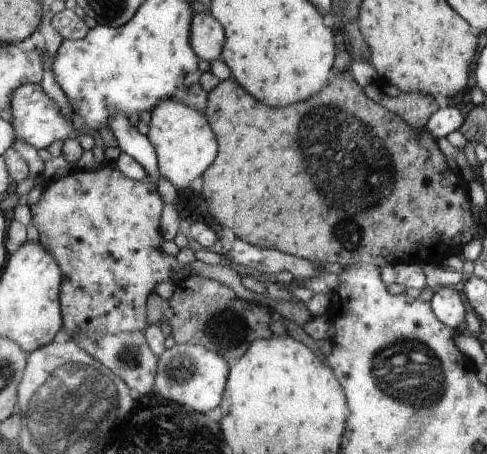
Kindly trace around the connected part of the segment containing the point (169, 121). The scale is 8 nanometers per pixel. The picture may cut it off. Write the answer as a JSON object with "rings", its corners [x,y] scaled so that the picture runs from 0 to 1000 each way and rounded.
{"rings":[[[361,218],[335,220],[310,242],[302,297],[322,339],[326,379],[355,401],[363,419],[386,414],[390,401],[402,396],[444,348],[448,317],[427,269],[419,242]]]}

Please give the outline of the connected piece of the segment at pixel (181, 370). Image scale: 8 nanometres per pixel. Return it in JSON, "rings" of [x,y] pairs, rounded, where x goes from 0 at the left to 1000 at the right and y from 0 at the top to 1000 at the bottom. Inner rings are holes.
{"rings":[[[347,756],[345,767],[324,786],[322,826],[314,857],[343,885],[394,894],[394,903],[411,903],[415,912],[444,899],[460,872],[464,841],[470,841],[470,797],[448,775],[411,756]]]}

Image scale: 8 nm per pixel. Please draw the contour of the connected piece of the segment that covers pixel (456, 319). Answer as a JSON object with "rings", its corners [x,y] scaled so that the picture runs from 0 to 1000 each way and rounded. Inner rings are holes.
{"rings":[[[924,628],[899,632],[881,665],[903,709],[928,718],[930,725],[951,722],[953,696],[961,681],[949,652],[932,634]]]}

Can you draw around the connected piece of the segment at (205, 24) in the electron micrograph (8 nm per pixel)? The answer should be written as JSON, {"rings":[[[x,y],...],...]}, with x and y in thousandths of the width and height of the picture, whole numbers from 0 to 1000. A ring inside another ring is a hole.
{"rings":[[[402,29],[392,55],[392,101],[423,137],[452,128],[464,97],[464,66],[435,31]]]}

